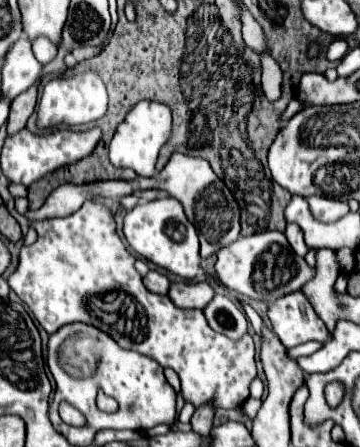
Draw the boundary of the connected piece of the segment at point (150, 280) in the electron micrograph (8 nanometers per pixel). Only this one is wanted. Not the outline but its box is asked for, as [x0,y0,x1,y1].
[144,271,170,295]

